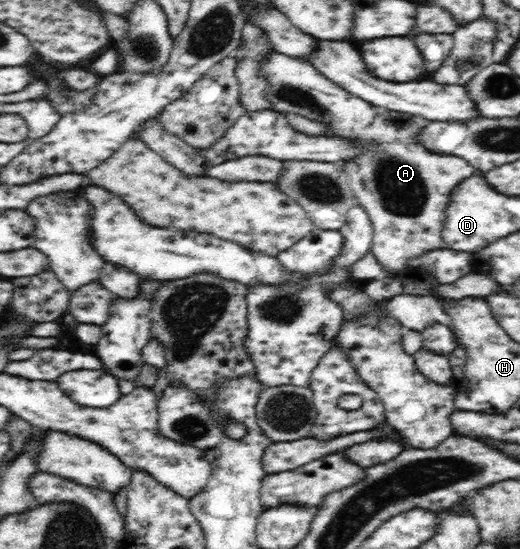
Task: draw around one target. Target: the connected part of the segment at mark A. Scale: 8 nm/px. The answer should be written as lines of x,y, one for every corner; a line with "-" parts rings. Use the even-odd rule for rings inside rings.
273,51
259,64
261,64
260,75
269,83
265,96
271,101
271,109
283,114
299,114
304,118
325,122
327,124
325,134
353,138
365,144
363,153
351,161
343,162
343,167
347,172
349,186
353,190
354,197
358,199
372,221
374,234
370,253
383,266
389,280
403,281
404,294
437,298
436,288
440,285
437,279
425,268
411,266
410,259
425,255
427,251
445,249
445,240
441,236
441,231
443,231
445,211
449,205
451,193
463,179
471,177
475,169
459,157
431,153
418,142
418,133
425,125
429,125
427,119
417,117
417,115
403,115
403,113
387,111
383,107
371,105
364,99
351,95
342,87
337,87
337,84
326,79
311,62

